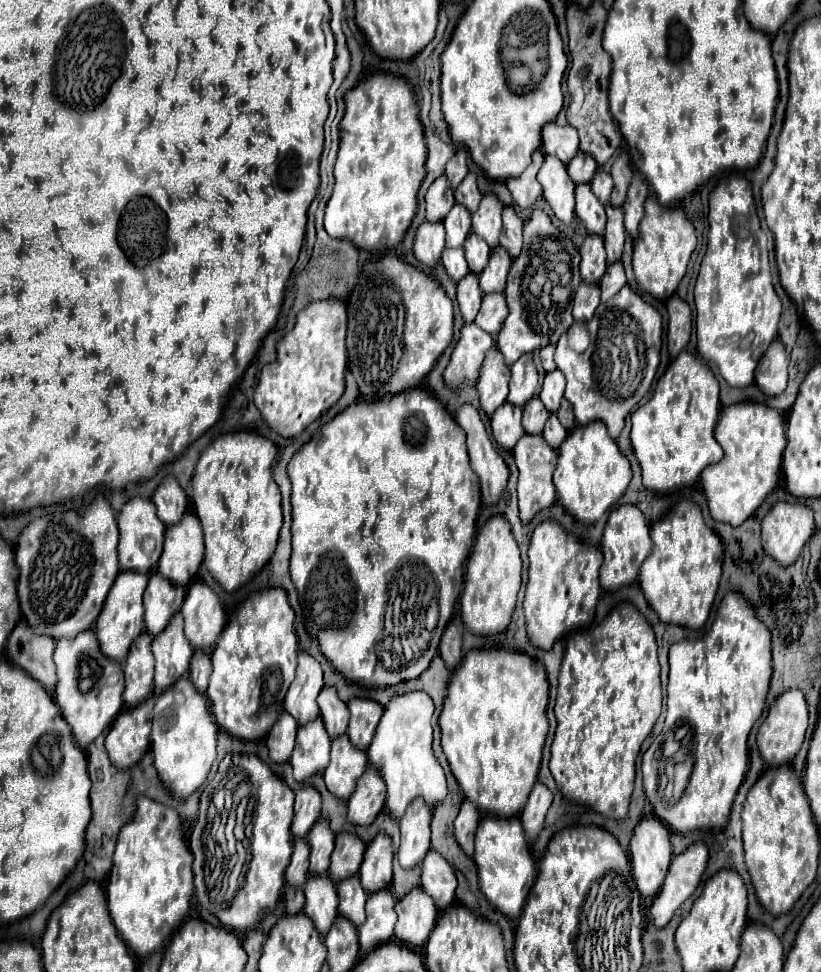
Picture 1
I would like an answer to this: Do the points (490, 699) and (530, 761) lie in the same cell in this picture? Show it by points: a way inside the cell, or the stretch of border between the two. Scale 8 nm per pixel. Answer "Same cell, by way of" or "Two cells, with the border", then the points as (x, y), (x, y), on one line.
Same cell, by way of (516, 725), (519, 759)

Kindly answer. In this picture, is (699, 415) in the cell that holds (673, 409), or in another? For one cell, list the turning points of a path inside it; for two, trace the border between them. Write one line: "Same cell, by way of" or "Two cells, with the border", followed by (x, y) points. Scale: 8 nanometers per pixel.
Same cell, by way of (693, 420)

